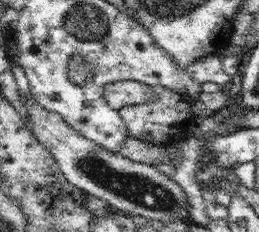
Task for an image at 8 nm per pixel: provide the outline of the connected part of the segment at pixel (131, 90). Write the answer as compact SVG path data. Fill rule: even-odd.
M119 80L104 86L104 99L117 111L121 107L146 103L153 95L149 84L135 80Z

